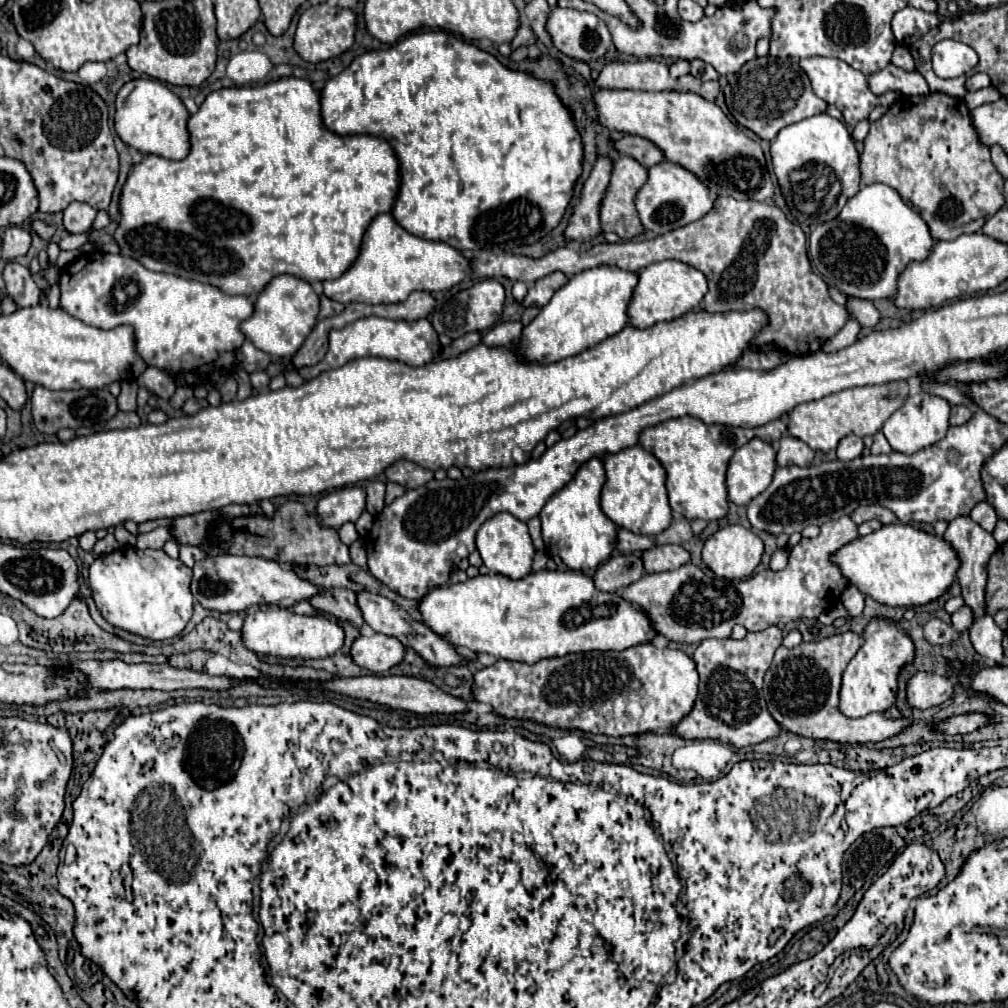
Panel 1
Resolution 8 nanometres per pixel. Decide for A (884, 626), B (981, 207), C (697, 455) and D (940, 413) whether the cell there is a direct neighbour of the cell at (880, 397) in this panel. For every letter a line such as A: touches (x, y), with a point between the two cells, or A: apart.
A: apart
B: apart
C: touches (787, 425)
D: touches (892, 413)

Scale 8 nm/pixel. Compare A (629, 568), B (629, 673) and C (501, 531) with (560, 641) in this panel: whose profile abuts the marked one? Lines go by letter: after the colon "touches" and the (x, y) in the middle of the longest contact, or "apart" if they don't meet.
A: touches (603, 591)
B: touches (571, 653)
C: touches (510, 577)

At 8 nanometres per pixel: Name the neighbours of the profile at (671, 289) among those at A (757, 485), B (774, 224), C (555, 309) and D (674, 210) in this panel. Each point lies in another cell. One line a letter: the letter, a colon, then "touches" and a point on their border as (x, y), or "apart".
A: apart
B: touches (686, 265)
C: touches (630, 299)
D: apart

